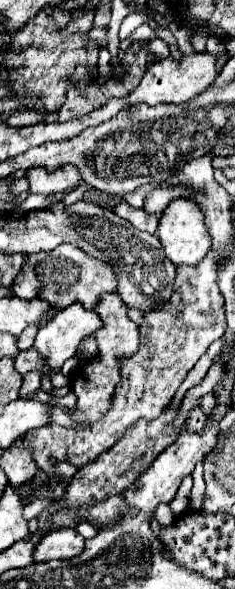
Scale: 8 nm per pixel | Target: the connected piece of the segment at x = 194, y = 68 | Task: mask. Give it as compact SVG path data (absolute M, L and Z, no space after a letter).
M208 52L188 54L180 62L176 62L172 58L164 58L164 60L158 60L152 68L146 70L138 88L128 94L126 104L138 104L138 102L146 102L150 106L156 106L156 104L162 104L162 102L182 104L182 102L192 100L200 92L204 92L214 82L214 76L216 76L216 58Z

